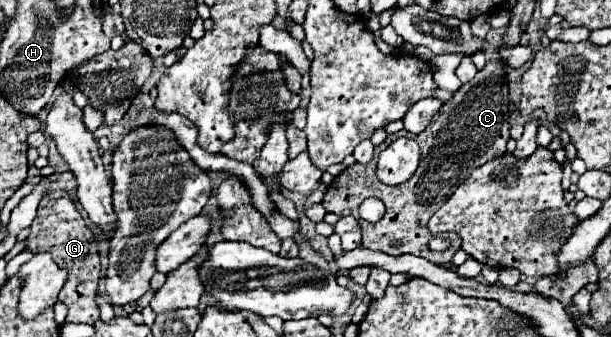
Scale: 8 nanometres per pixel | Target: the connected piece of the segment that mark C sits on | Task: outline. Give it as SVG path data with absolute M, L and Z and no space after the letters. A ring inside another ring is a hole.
M499 57L489 59L487 65L469 83L461 85L461 89L443 103L437 117L433 117L433 121L429 123L429 129L415 135L415 141L421 147L421 163L417 173L413 173L413 179L401 185L385 185L377 181L377 161L373 157L373 161L369 161L367 165L357 163L357 173L361 173L361 177L357 177L357 181L349 181L349 185L341 185L341 189L337 189L341 175L337 175L323 197L323 205L327 211L339 217L357 217L359 203L367 197L377 197L387 207L383 219L377 223L367 223L357 217L363 229L363 247L385 251L389 255L411 253L425 257L435 265L447 265L459 245L449 245L447 251L431 251L427 245L431 239L431 235L427 233L427 221L433 211L439 209L441 203L471 175L473 169L505 153L505 145L509 141L509 87L505 63L501 63Z

